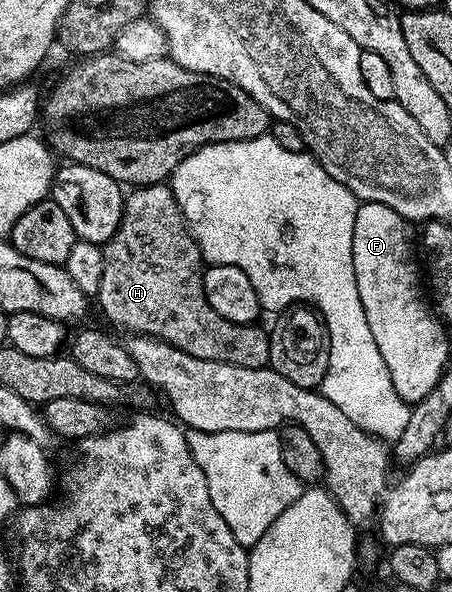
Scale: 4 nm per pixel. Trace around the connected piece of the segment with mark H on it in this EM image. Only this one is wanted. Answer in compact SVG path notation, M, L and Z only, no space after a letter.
M157 184L154 186L142 186L133 189L124 200L124 215L120 221L118 232L103 247L104 268L102 270L102 284L98 301L104 309L104 314L110 321L121 326L124 330L132 330L133 335L147 336L149 338L161 338L164 342L169 342L174 348L182 348L182 352L190 352L190 356L198 356L198 360L218 360L226 364L238 364L242 368L262 368L268 366L270 356L270 334L267 329L259 330L259 325L243 326L234 324L230 320L222 320L218 312L214 312L204 301L204 270L202 269L202 259L200 256L200 243L192 237L189 227L184 220L184 214L180 210L180 205L176 203L176 197L172 194L172 187L168 184Z

